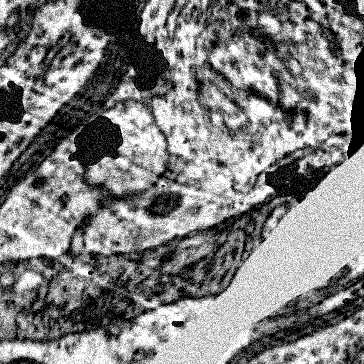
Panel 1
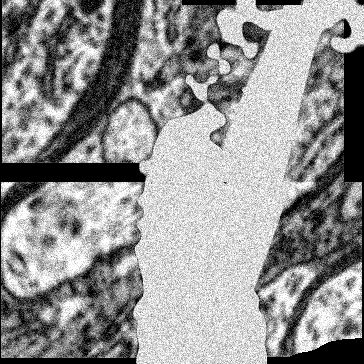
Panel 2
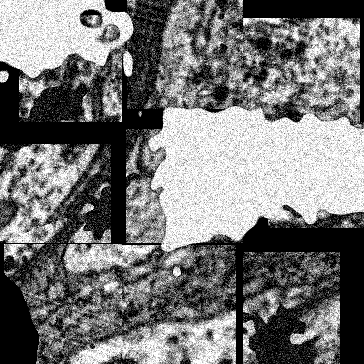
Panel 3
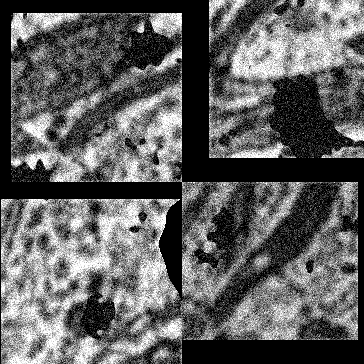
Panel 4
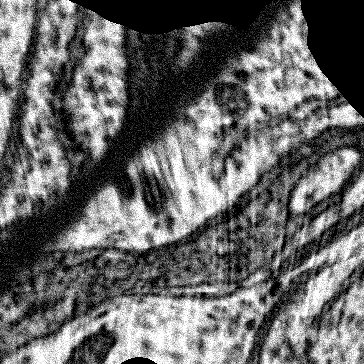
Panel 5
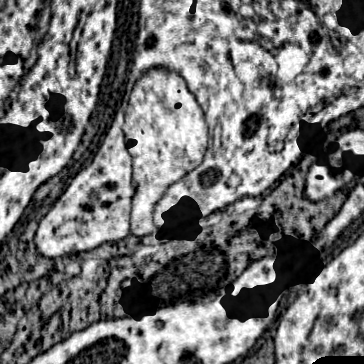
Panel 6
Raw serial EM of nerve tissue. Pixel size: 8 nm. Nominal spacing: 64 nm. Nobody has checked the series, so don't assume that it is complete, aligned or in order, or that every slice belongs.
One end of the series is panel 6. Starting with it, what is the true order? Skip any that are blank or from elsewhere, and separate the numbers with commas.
6, 1, 2, 3, 5, 4

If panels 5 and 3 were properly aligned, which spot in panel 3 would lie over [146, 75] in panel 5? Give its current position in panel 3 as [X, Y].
[149, 36]

